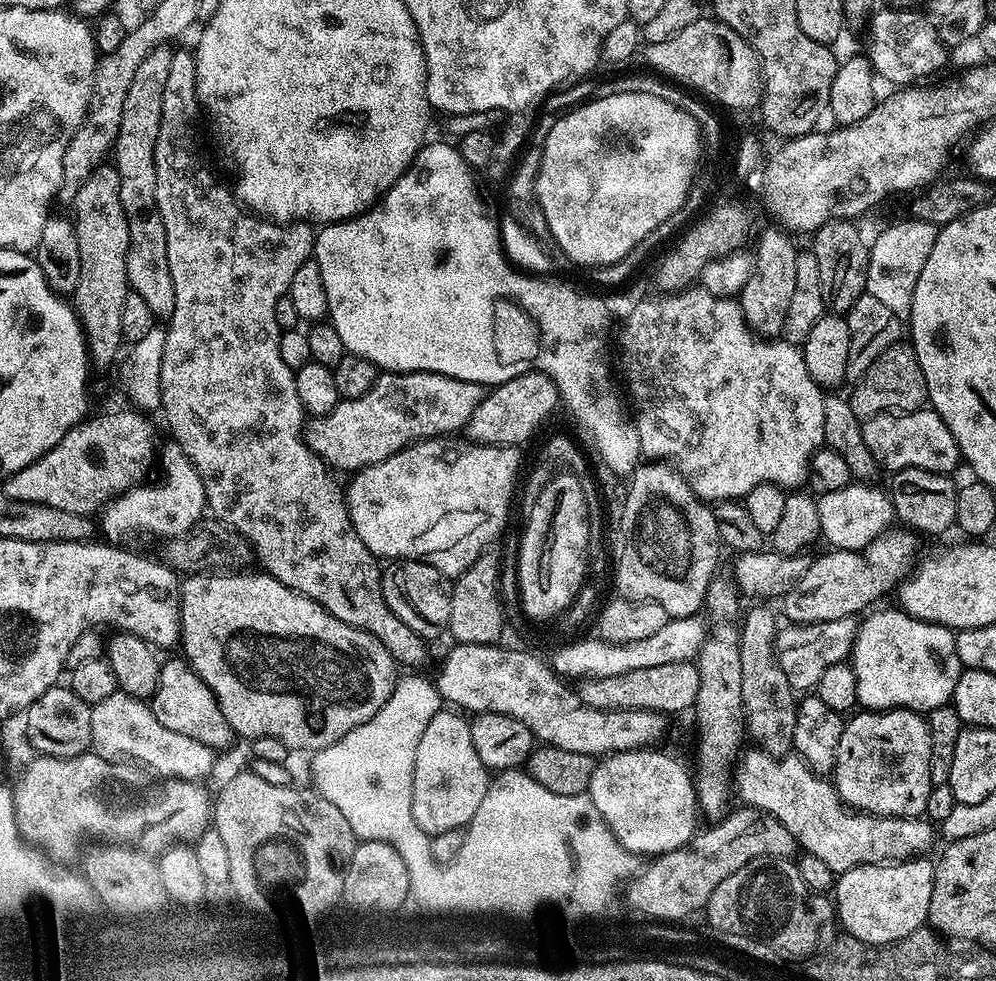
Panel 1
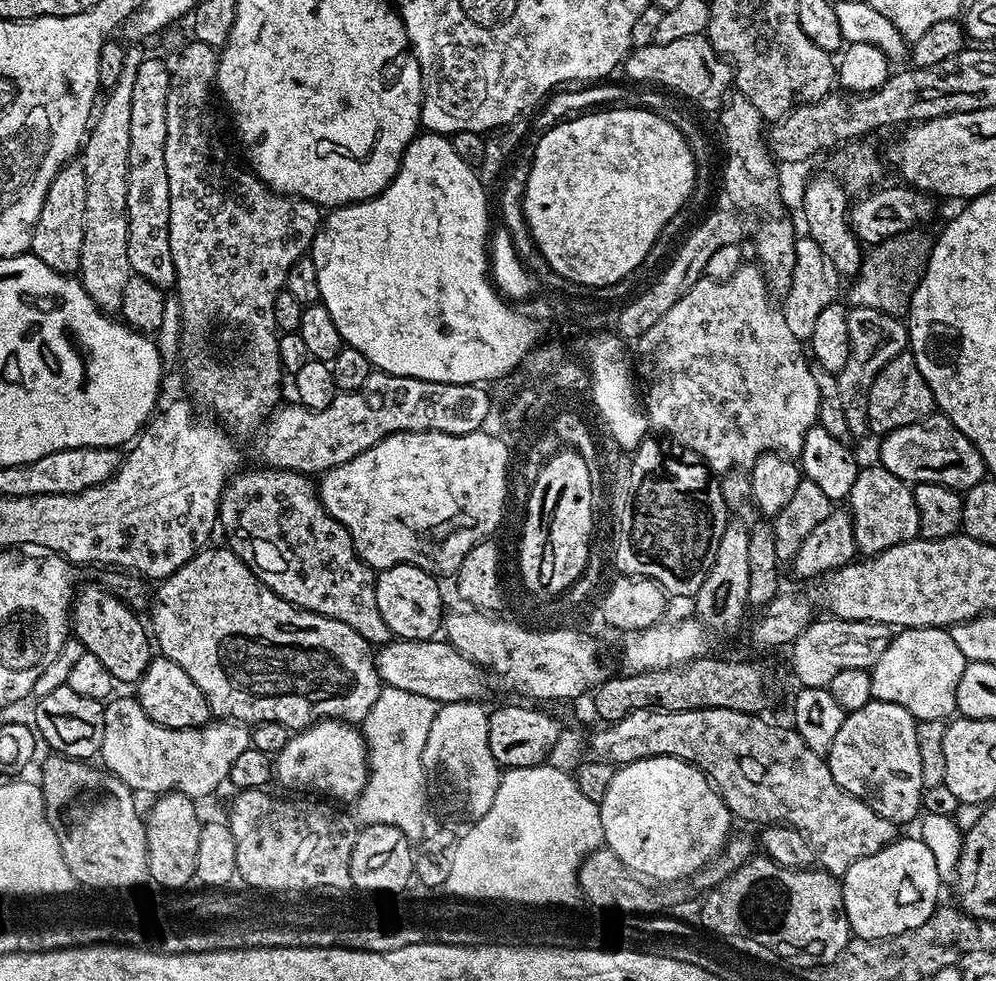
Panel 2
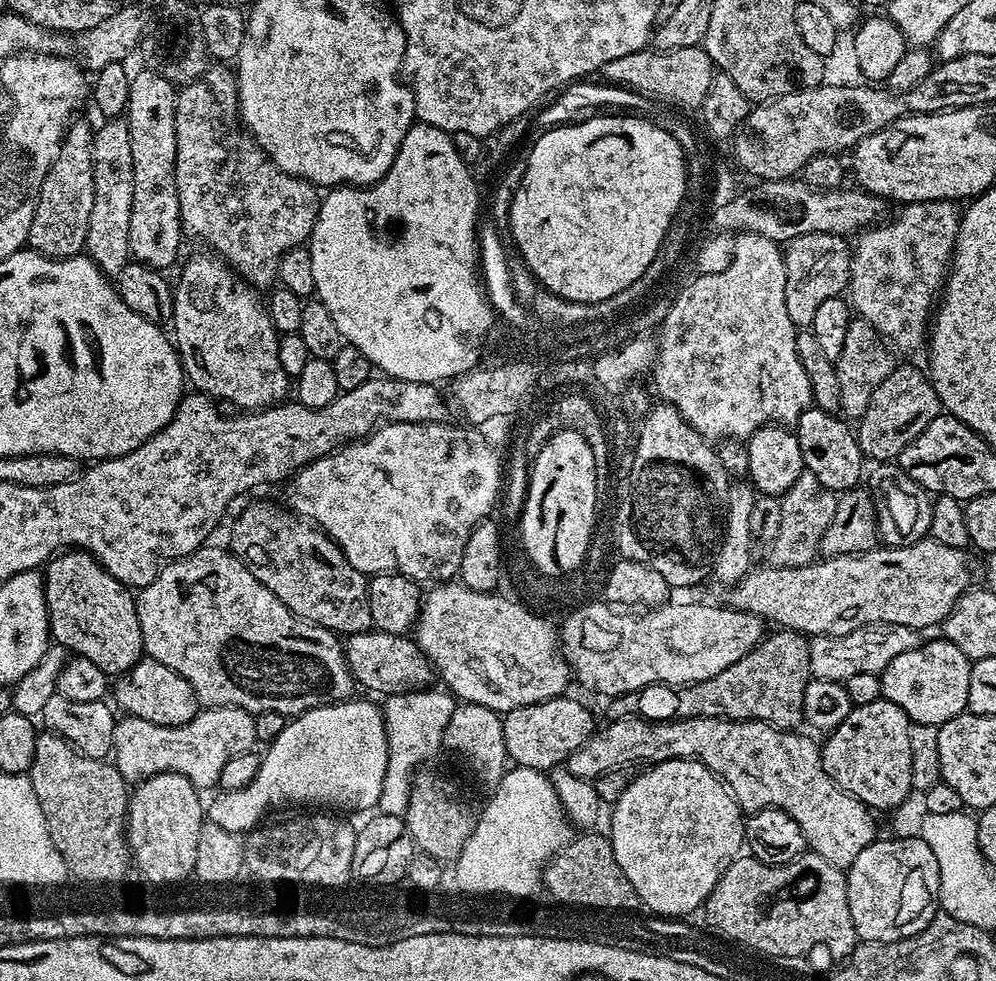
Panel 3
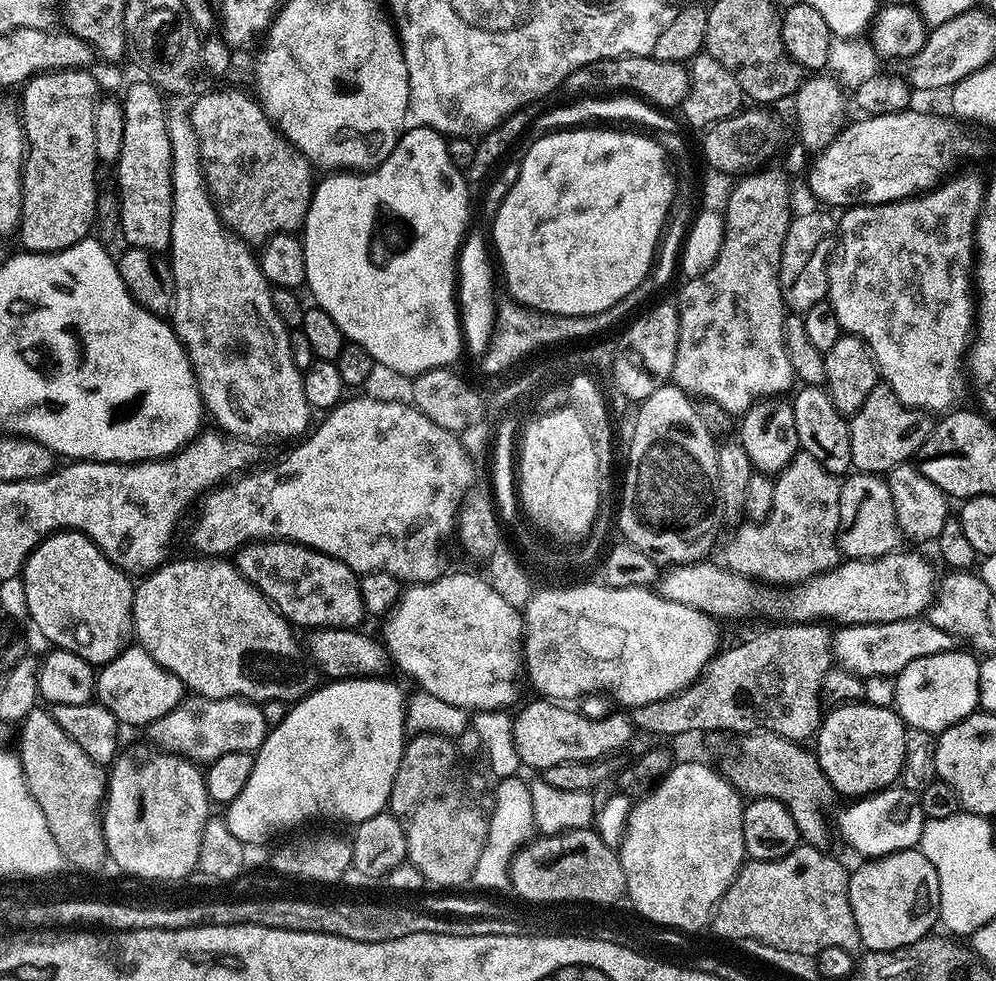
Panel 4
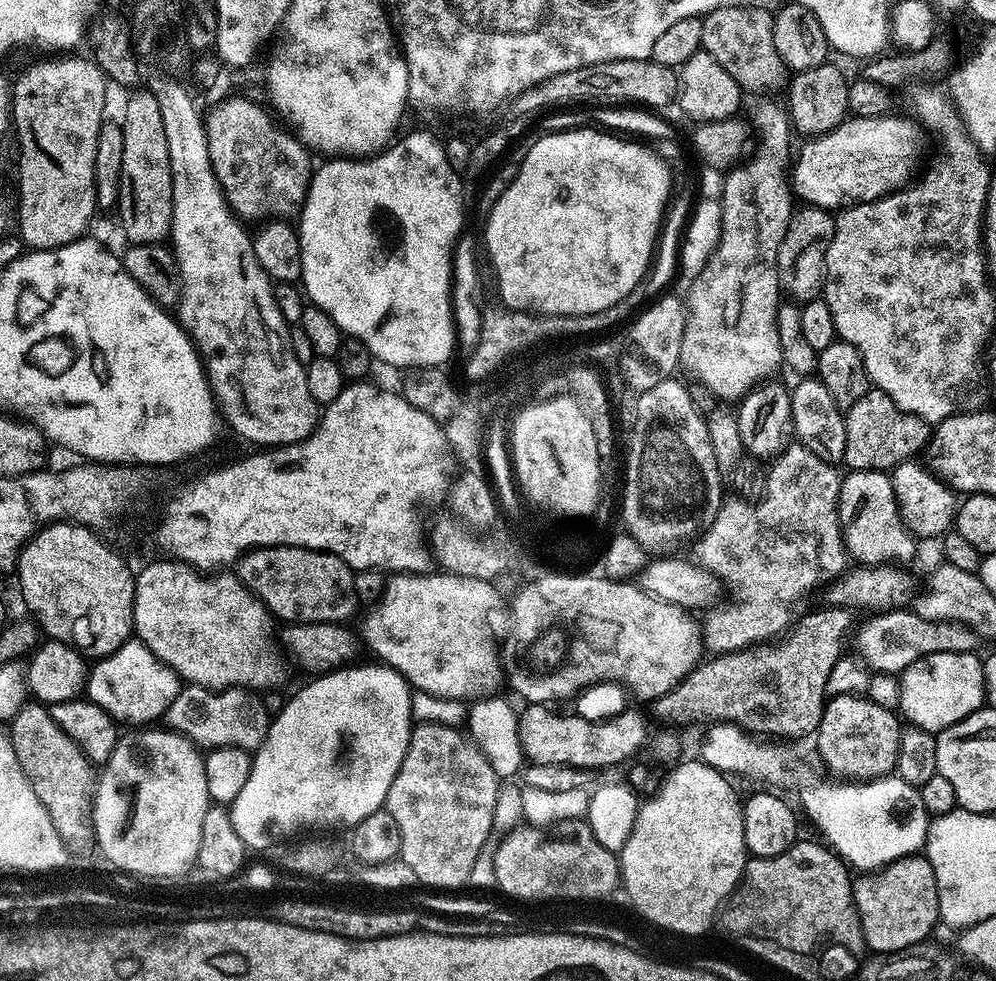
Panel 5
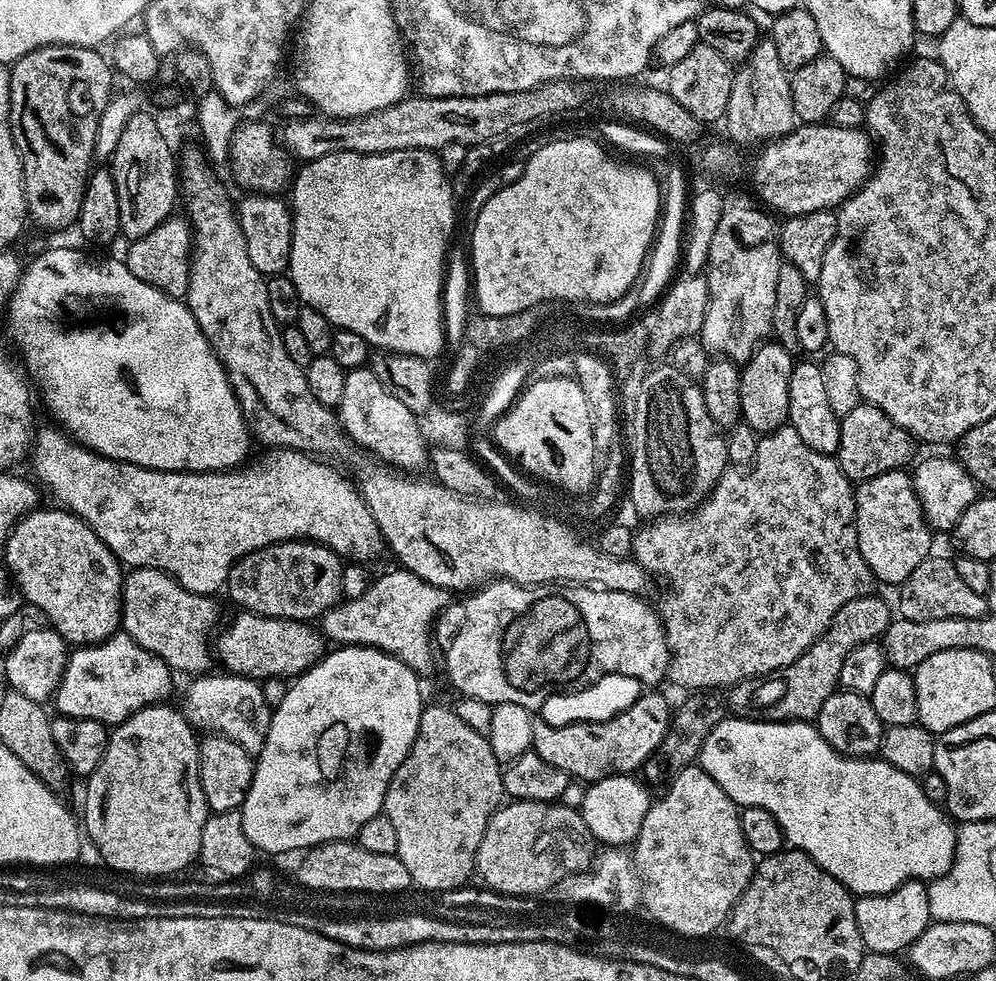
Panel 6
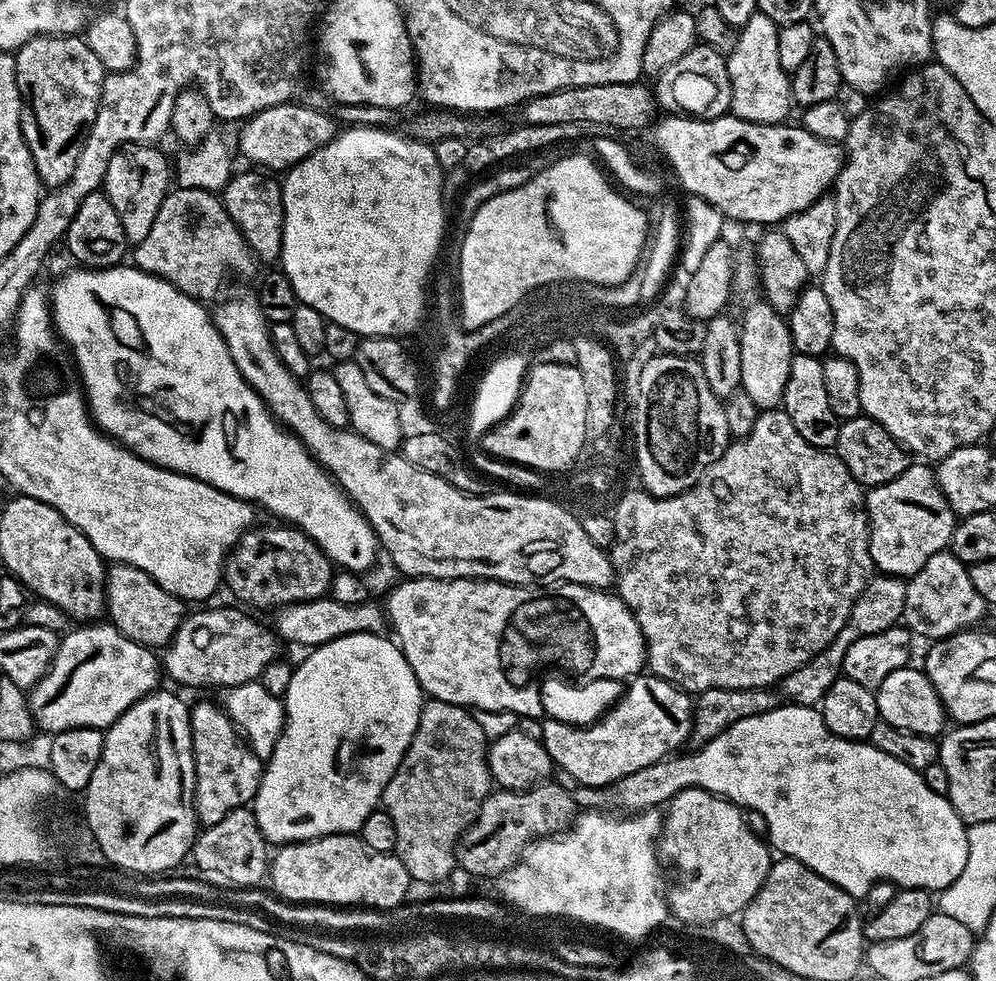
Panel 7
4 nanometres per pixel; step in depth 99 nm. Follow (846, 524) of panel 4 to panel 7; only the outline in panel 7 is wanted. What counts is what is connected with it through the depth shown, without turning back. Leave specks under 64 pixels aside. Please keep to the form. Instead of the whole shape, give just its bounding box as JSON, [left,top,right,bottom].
[866,462,958,578]

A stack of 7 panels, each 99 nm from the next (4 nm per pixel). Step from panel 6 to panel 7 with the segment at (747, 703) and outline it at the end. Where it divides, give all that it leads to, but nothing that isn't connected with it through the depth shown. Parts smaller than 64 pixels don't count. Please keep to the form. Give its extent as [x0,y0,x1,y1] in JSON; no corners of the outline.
[782,574,907,705]

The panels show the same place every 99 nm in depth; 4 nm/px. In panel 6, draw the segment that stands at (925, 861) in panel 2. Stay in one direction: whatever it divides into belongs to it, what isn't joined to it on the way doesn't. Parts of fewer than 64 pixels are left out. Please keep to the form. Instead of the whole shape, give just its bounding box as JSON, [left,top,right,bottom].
[854,880,932,956]

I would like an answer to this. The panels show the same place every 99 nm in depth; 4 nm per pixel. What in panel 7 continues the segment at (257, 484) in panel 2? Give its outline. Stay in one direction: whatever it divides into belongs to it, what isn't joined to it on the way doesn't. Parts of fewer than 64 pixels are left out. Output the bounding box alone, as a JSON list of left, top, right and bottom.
[223,526,334,610]

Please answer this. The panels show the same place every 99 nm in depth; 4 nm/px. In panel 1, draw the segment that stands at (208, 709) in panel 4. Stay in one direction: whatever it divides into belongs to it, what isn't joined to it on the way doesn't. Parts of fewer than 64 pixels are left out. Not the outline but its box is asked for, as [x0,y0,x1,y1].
[91,690,214,782]

